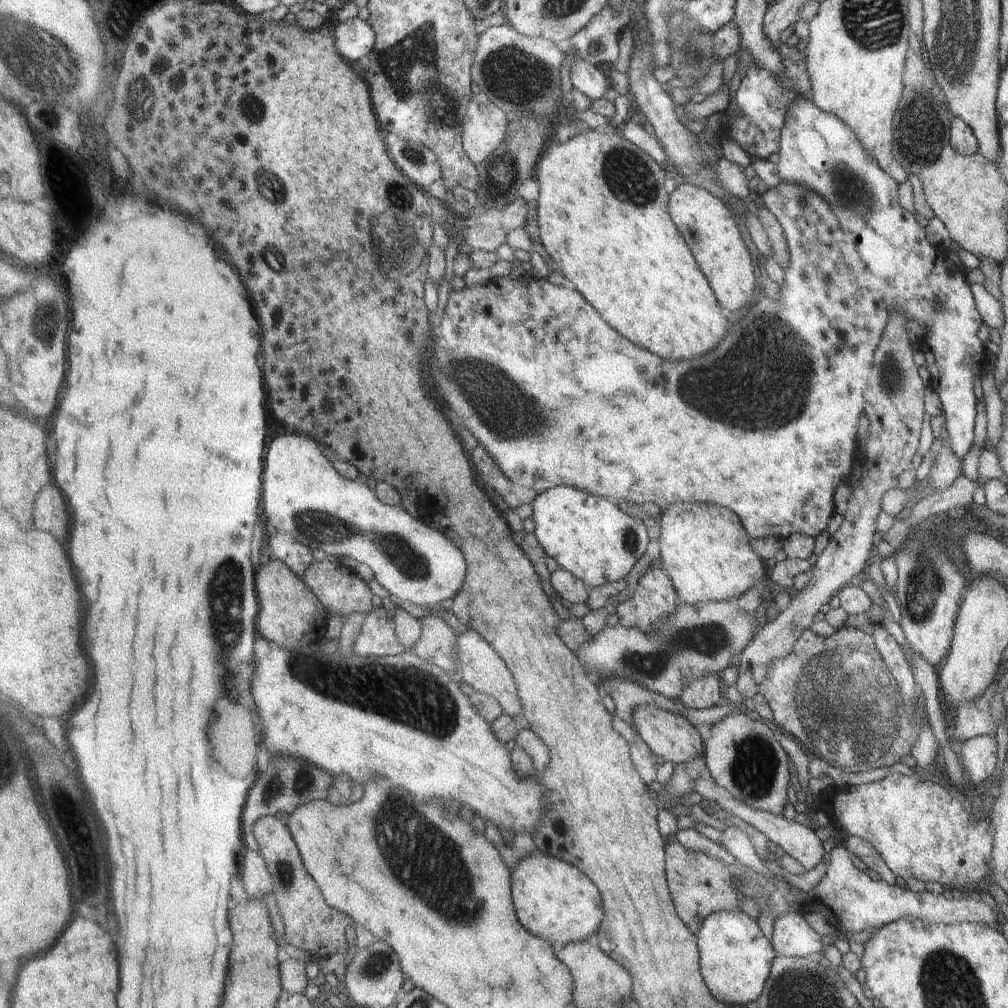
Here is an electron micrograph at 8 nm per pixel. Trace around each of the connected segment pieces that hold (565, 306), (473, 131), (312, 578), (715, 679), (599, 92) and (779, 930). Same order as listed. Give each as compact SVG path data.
M779 183L761 195L765 208L781 225L790 254L790 265L783 268L785 278L783 284L778 285L781 292L779 301L774 302L767 296L754 301L757 304L751 308L749 316L729 328L729 334L715 352L683 362L655 356L635 346L628 337L605 322L604 316L577 289L551 284L546 278L536 279L529 273L520 279L498 277L486 284L469 285L449 293L438 325L440 337L437 339L434 336L434 348L437 342L441 355L438 364L431 364L433 378L440 376L437 384L441 384L439 394L443 396L443 402L461 416L465 428L492 454L513 482L535 489L539 494L565 485L621 503L649 502L659 505L659 500L667 500L669 504L666 506L679 503L679 500L684 503L711 503L736 512L751 539L776 536L784 540L795 533L815 537L823 532L829 517L833 515L832 492L839 482L847 480L851 471L851 456L857 448L857 422L864 405L863 391L867 377L872 373L874 350L889 312L886 304L883 304L883 308L861 308L858 305L857 290L861 290L861 284L865 284L859 278L867 276L866 268L857 256L855 247L849 243L850 238L839 230L840 224L837 224L831 209L817 193L801 185Z
M485 93L474 94L463 125L464 149L476 165L489 160L506 139L510 121L505 113Z
M336 558L315 561L305 571L303 580L326 606L329 614L339 613L347 619L354 612L362 612L367 616L371 609L375 608L373 602L371 602L373 600L373 591L369 590L367 583L355 571L340 563Z
M708 674L684 688L684 694L679 698L687 708L711 708L719 706L719 700L724 694L724 686L720 675Z
M574 57L576 62L572 65L572 83L575 89L583 91L591 100L601 100L607 96L610 80L607 76L590 62Z
M802 913L781 915L772 925L771 945L781 956L801 958L821 951L821 937L809 927Z

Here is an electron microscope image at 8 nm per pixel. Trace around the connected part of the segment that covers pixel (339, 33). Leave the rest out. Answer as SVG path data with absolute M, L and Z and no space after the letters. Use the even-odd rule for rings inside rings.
M353 17L340 22L334 30L337 50L347 60L361 60L370 55L376 45L375 29L361 18Z

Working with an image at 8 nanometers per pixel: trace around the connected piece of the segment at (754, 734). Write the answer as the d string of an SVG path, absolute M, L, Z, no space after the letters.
M737 709L733 714L721 719L712 725L707 739L706 760L711 778L723 788L726 788L741 800L744 800L753 808L770 812L772 815L781 816L781 808L785 804L785 788L789 784L789 772L787 772L787 754L783 752L781 745L775 740L773 732L763 722L757 722L752 714Z

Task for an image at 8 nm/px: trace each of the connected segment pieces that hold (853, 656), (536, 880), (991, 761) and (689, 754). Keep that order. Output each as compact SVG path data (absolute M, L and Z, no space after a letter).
M845 626L838 628L828 637L820 637L809 630L803 631L801 636L796 640L794 649L786 657L770 660L766 670L766 676L762 682L759 683L759 686L756 687L759 694L765 699L765 706L768 710L766 714L767 718L780 730L791 736L792 740L801 744L801 750L805 752L808 760L819 757L823 763L844 769L844 771L848 773L869 772L869 769L891 766L891 764L899 760L901 756L910 754L910 749L918 734L919 720L917 716L915 716L914 724L911 724L909 720L906 719L905 711L902 710L898 703L896 689L891 679L890 672L886 670L886 664L875 648L873 637L854 627Z
M543 853L537 856L530 854L520 860L517 868L512 871L512 895L521 924L535 936L547 939L553 944L565 946L569 943L594 940L605 918L604 900L597 885L575 865Z
M974 736L963 741L959 750L959 763L964 769L964 780L969 786L991 778L997 766L995 736Z
M647 704L634 710L633 720L638 734L651 747L654 754L671 761L674 766L705 754L705 740L701 739L699 730L679 713L659 708L656 704Z

